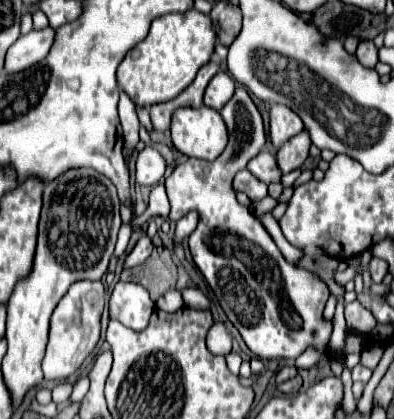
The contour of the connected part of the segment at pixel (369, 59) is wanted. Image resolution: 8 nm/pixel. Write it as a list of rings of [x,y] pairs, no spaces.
[[[366,40],[366,42],[360,42],[358,44],[358,50],[356,50],[356,58],[362,66],[366,68],[374,68],[378,64],[378,48],[374,46],[374,42]]]

